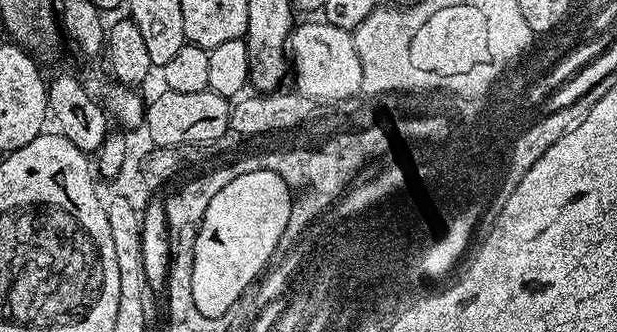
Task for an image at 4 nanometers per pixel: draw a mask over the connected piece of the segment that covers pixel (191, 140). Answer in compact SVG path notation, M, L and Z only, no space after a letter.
M165 89L152 102L148 102L144 124L151 133L154 146L171 149L177 145L205 145L208 141L217 141L224 133L230 132L229 111L230 98L203 91L171 91Z

